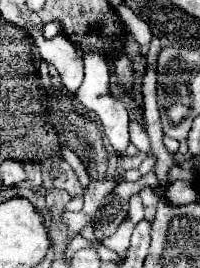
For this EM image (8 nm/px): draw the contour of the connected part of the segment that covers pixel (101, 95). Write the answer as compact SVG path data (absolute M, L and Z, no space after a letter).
M85 47L83 59L85 59L85 79L83 79L81 87L75 91L75 97L85 109L99 115L101 125L105 129L105 135L109 137L109 143L113 145L113 149L125 151L129 145L129 113L121 101L117 101L109 95L109 69L107 69L105 53L95 51L95 47Z

